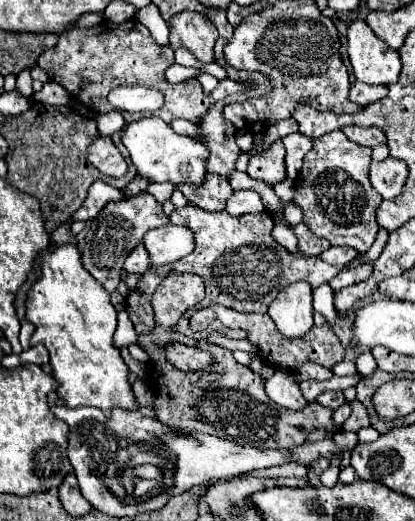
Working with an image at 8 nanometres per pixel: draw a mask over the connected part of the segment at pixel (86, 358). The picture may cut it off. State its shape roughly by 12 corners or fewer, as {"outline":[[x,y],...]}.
{"outline":[[76,246],[28,292],[32,342],[74,406],[138,410],[116,310]]}

